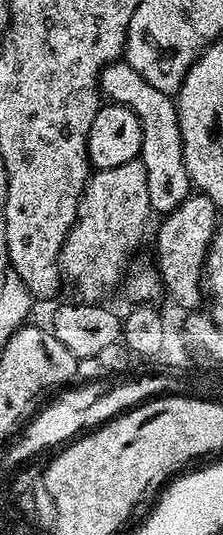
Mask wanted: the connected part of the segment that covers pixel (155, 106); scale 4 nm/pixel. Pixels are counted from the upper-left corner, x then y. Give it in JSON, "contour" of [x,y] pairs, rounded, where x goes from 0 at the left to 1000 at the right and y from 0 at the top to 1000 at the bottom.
{"contour":[[[570,114],[484,118],[448,131],[448,174],[471,187],[574,200],[628,222],[646,254],[619,295],[655,308],[655,348],[673,353],[673,383],[686,396],[722,404],[762,400],[865,355],[861,333],[834,323],[816,293],[816,256],[785,183],[726,166],[691,166],[691,159],[637,146]]]}

